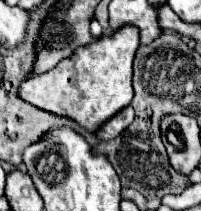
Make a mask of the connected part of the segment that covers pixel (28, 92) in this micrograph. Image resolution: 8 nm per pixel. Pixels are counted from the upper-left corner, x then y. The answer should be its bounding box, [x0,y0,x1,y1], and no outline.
[18,28,140,134]

